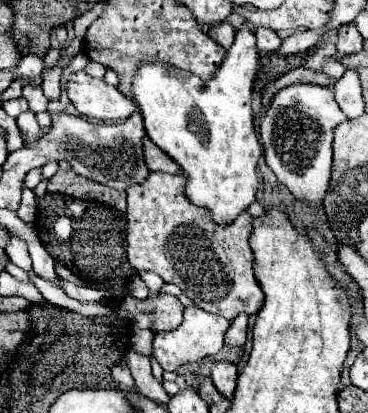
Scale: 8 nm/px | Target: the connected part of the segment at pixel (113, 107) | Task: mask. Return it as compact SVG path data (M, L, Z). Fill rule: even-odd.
M84 70L68 76L66 92L82 116L98 122L126 120L136 112L136 104L118 88L88 76Z

